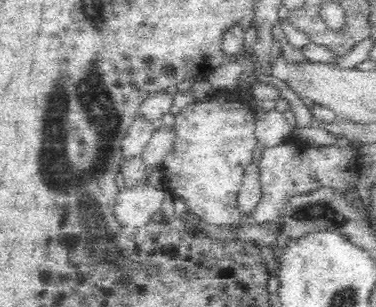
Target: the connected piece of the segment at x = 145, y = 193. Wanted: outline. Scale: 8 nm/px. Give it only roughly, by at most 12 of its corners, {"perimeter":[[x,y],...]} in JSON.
{"perimeter":[[146,180],[121,189],[114,208],[123,228],[148,224],[165,188]]}

